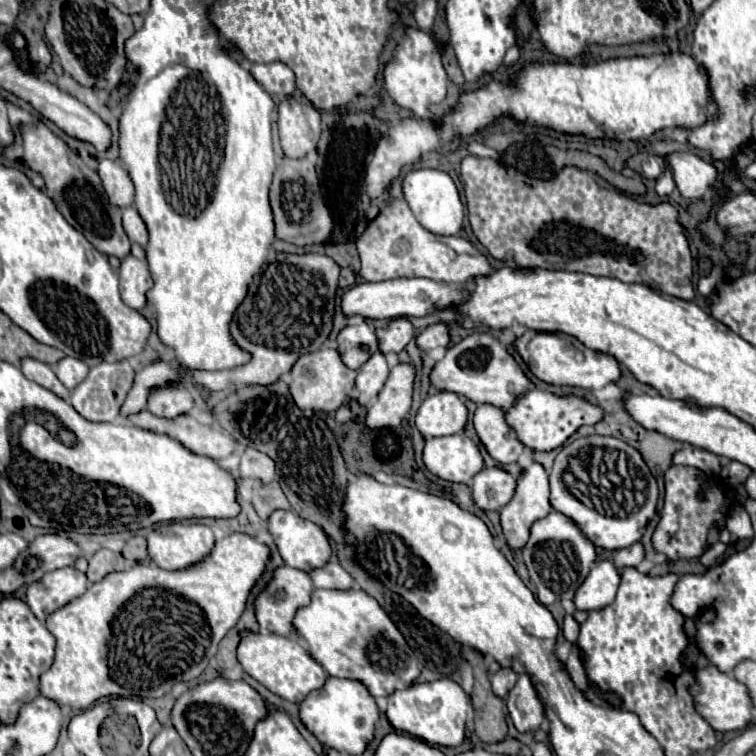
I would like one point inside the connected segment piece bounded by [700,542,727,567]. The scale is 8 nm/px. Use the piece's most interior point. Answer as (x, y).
(717, 550)

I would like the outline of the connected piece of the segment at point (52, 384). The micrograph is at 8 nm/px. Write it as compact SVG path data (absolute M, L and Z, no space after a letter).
M22 358L20 370L22 370L22 374L24 374L28 380L32 380L32 382L36 382L36 384L48 388L48 390L52 390L52 392L58 394L60 398L68 398L70 392L68 392L68 390L64 388L64 384L56 378L52 366L44 364L44 362L40 362L40 360L34 360L34 358Z

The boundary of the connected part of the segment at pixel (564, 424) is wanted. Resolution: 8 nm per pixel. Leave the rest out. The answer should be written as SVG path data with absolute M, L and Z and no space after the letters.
M528 390L516 402L504 412L506 424L516 432L518 440L534 450L554 450L562 446L580 426L588 424L594 426L602 420L602 410L598 406L592 406L588 400L578 396L554 396L544 390Z

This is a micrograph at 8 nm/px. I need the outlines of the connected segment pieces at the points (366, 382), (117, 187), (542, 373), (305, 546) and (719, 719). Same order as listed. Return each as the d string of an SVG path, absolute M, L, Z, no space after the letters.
M382 352L372 354L372 358L358 370L356 376L356 390L358 390L358 404L368 406L370 400L382 390L388 378L388 364Z
M102 158L98 162L98 176L100 176L102 184L104 184L108 200L114 206L126 208L126 206L134 204L134 186L132 186L132 180L130 180L128 172L122 168L120 162Z
M526 332L514 340L516 352L522 356L524 364L530 368L530 372L540 378L546 384L556 386L580 386L580 388L604 388L610 382L616 382L620 378L620 366L616 358L610 354L600 354L594 350L588 350L582 342L576 342L576 338L568 334L532 334L532 338L526 342Z
M274 510L268 516L268 532L274 538L274 544L282 556L282 560L292 568L310 572L314 568L324 566L332 556L332 548L328 544L326 534L320 530L320 526L300 518L294 510Z
M706 666L700 670L694 670L694 684L688 688L696 712L718 732L730 732L730 730L742 730L752 722L752 700L748 696L748 690L744 684L740 684L730 674L722 674L716 666Z

